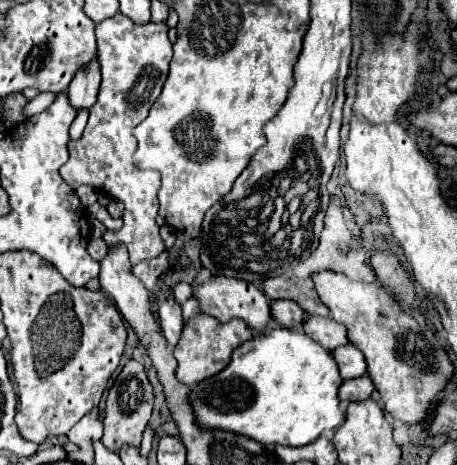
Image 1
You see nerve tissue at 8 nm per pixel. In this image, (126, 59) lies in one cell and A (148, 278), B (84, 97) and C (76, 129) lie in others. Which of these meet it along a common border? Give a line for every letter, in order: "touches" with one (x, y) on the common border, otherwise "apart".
A: touches (149, 258)
B: touches (100, 81)
C: touches (84, 127)

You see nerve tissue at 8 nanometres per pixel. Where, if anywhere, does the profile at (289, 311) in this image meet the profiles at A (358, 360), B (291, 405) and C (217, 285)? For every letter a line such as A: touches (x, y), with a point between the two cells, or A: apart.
A: apart
B: touches (289, 327)
C: touches (269, 311)

